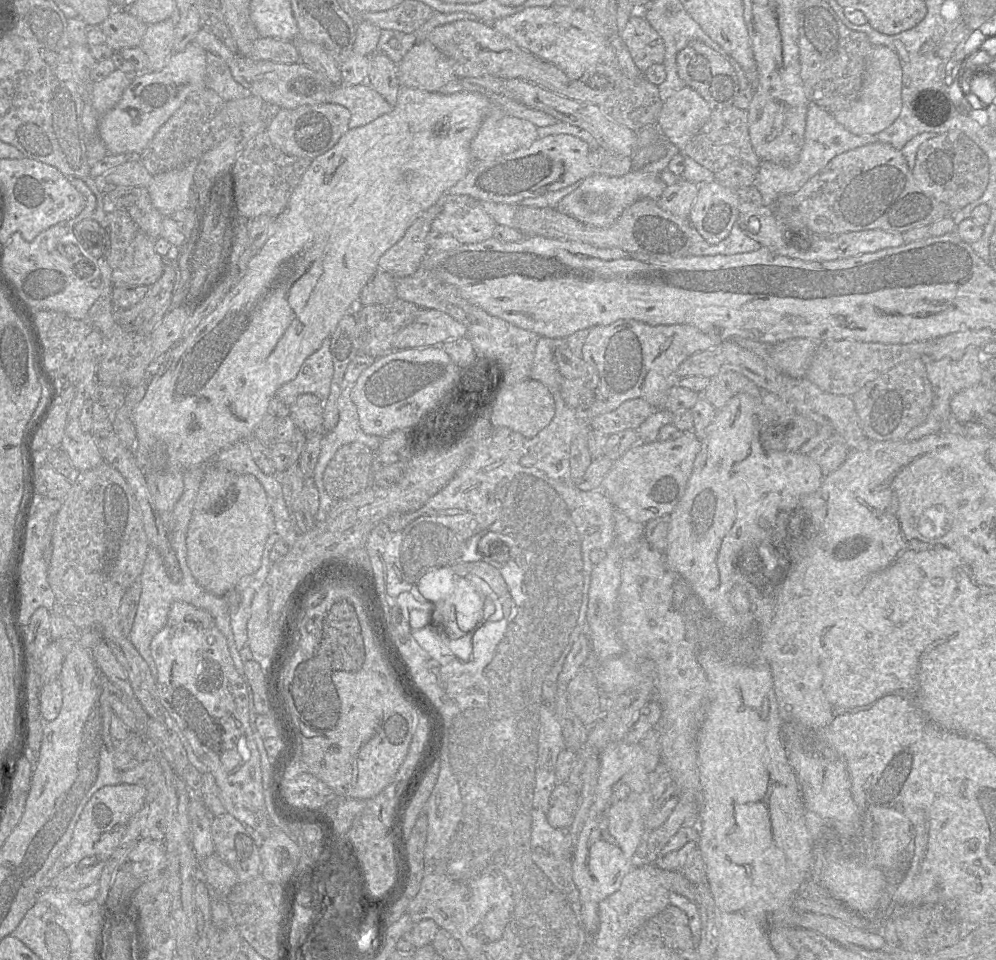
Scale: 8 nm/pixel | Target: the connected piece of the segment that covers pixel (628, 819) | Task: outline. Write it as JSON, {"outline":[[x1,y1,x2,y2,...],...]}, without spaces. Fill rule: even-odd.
{"outline":[[615,802,608,806,599,817,586,823,581,829,572,849,572,874,582,902,583,927,588,935,594,935,598,931,600,923,599,903,616,892,624,877,635,867,632,859,645,834,645,817,640,811,640,806,632,802]]}

